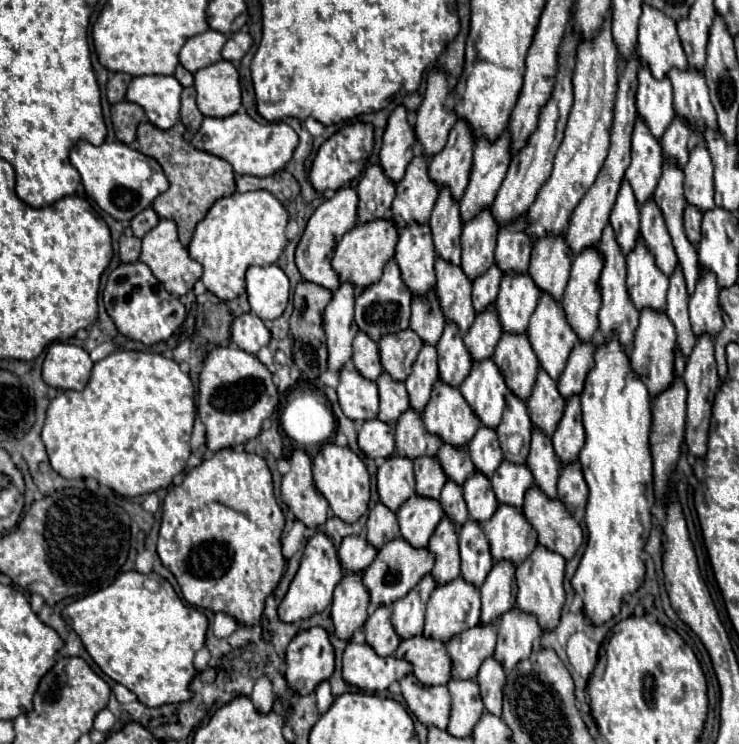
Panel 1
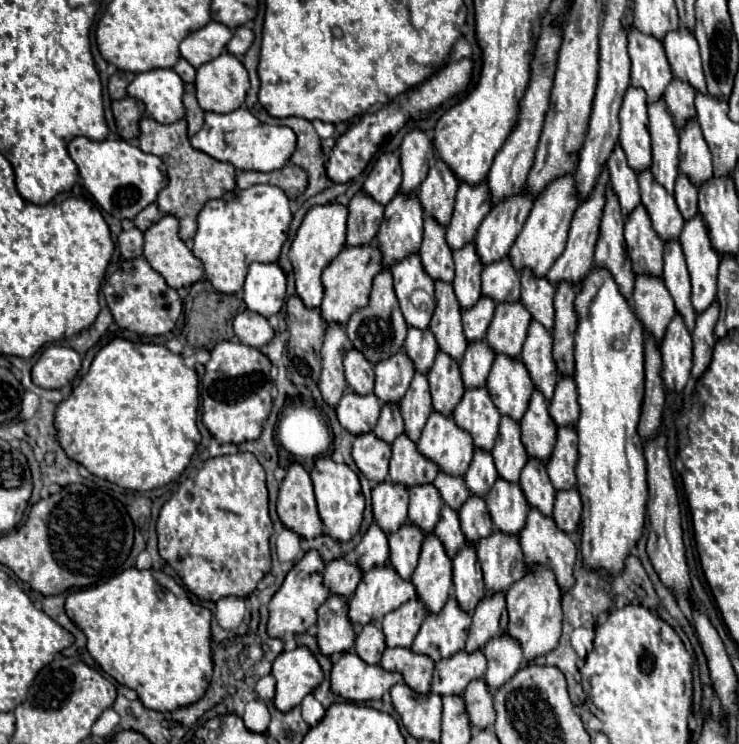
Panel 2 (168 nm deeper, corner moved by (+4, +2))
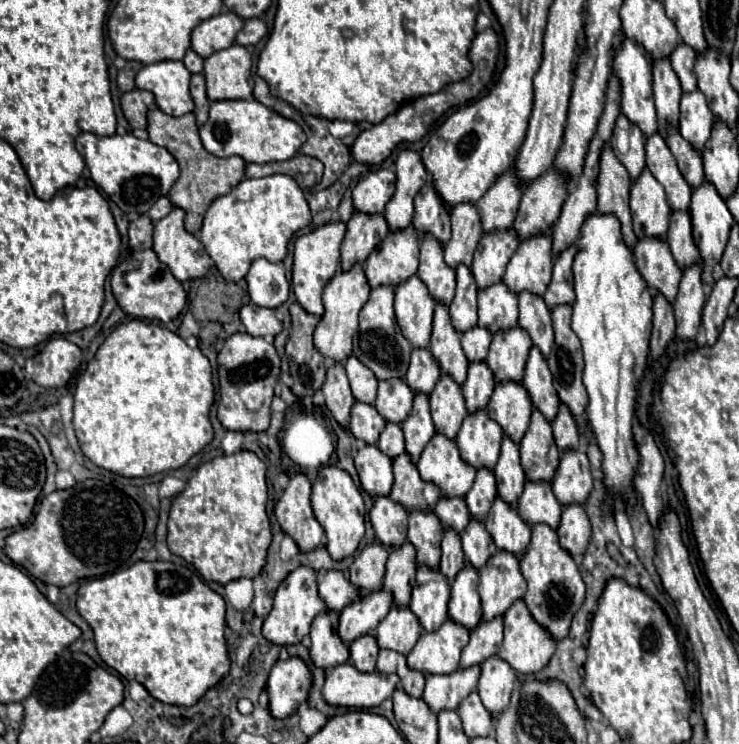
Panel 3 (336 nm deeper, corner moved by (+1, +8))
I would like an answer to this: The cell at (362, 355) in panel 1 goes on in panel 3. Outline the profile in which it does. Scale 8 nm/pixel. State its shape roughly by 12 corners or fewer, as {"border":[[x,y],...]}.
{"border":[[355,355],[345,371],[353,397],[373,403],[377,397],[375,373]]}

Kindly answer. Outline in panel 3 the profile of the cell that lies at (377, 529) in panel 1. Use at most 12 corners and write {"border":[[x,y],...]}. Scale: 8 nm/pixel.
{"border":[[369,543],[349,567],[359,593],[379,589],[389,549]]}

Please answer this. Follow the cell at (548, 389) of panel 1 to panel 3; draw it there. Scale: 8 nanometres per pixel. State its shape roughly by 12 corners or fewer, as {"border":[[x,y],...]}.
{"border":[[533,409],[519,443],[529,481],[553,479],[561,451]]}

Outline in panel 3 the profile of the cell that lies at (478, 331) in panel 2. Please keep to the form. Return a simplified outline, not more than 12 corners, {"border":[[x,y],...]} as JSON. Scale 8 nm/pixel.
{"border":[[471,327],[461,335],[469,361],[483,361],[491,345],[487,327]]}

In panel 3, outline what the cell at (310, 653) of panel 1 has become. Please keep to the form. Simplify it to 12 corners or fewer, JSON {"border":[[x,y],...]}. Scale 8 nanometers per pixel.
{"border":[[301,657],[269,673],[269,711],[283,719],[307,699],[313,675]]}

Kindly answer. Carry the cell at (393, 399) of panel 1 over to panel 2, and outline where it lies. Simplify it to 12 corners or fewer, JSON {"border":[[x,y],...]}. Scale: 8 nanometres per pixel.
{"border":[[382,405],[374,429],[378,439],[392,445],[404,433],[398,405]]}

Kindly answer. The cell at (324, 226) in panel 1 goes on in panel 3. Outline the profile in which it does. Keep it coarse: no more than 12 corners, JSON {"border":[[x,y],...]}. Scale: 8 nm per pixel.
{"border":[[343,221],[297,237],[293,291],[323,313],[323,285],[339,269]]}

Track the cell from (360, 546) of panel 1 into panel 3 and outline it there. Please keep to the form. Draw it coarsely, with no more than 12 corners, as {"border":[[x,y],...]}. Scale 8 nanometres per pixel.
{"border":[[343,571],[321,575],[319,595],[327,609],[341,611],[359,597]]}

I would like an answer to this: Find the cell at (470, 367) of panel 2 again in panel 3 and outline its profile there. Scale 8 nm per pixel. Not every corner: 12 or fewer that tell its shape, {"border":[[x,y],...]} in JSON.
{"border":[[471,361],[463,383],[467,411],[487,405],[495,375],[485,361]]}

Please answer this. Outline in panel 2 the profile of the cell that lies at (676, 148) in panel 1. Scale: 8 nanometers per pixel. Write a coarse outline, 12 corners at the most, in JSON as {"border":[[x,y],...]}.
{"border":[[672,79],[664,99],[678,129],[696,117],[690,83]]}

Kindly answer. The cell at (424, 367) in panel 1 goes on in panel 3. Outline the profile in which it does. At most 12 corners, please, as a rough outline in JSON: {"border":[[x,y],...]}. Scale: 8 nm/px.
{"border":[[415,395],[413,409],[401,427],[405,451],[417,461],[435,425],[429,397]]}

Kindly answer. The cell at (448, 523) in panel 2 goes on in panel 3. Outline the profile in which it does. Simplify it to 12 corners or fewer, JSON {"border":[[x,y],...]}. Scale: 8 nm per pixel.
{"border":[[443,531],[441,569],[453,581],[465,565],[461,535]]}

